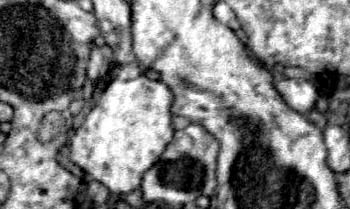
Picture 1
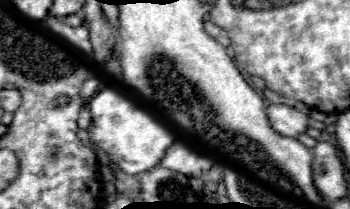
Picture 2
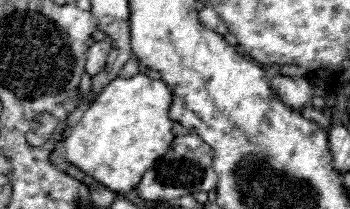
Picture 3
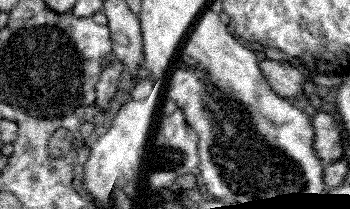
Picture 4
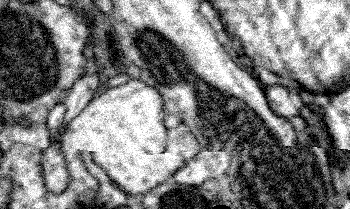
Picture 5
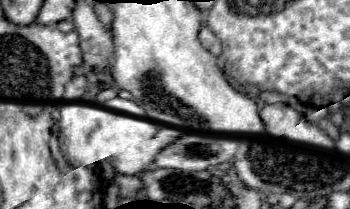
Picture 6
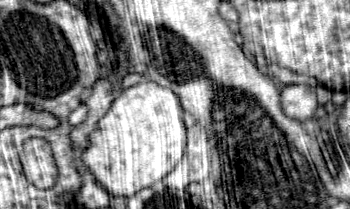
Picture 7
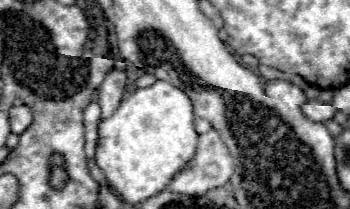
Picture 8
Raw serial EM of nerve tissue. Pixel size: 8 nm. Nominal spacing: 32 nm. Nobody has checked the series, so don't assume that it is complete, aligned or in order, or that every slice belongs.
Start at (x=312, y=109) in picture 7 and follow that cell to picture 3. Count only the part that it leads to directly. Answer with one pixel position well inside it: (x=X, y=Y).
(x=298, y=92)

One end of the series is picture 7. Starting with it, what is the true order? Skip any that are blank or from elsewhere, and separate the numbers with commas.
7, 5, 8, 2, 6, 4, 1, 3

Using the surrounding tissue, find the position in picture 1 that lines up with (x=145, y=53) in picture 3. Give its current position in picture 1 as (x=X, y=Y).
(x=147, y=56)

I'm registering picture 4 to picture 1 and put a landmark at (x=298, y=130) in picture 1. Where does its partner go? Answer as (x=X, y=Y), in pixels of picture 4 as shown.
(x=283, y=115)

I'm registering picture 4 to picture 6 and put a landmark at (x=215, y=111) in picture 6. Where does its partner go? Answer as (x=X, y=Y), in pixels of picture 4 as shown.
(x=217, y=60)

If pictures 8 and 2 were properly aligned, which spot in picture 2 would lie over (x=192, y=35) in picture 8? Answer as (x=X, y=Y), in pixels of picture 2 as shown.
(x=200, y=53)

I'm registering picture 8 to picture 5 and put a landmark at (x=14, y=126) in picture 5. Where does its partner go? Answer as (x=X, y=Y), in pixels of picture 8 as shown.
(x=49, y=129)

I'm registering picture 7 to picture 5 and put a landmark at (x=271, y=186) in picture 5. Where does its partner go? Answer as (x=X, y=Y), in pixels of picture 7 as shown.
(x=257, y=189)

